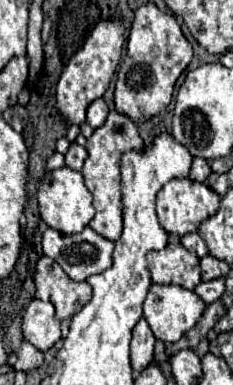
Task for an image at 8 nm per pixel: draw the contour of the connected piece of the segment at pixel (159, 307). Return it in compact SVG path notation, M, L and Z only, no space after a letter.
M151 284L145 298L143 316L149 322L155 338L171 344L199 322L205 308L205 302L193 290L173 284Z

